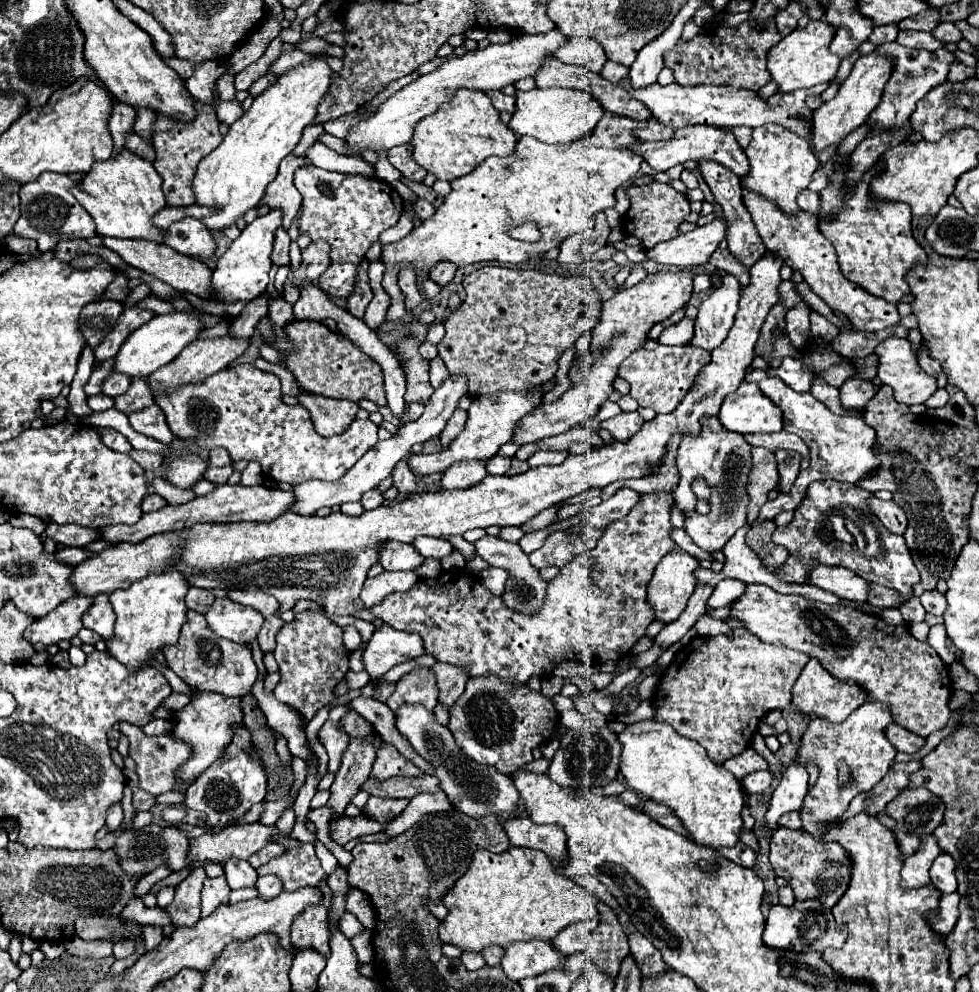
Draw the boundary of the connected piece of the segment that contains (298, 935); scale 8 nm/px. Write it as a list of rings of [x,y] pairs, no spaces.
[[[322,903],[318,907],[308,907],[304,915],[298,915],[290,935],[294,949],[314,949],[320,955],[330,957],[330,929]]]

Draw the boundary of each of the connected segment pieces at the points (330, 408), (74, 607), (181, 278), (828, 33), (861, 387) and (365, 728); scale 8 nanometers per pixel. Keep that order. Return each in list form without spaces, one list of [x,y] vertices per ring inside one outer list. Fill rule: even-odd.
[[[300,393],[300,403],[310,411],[312,423],[316,433],[322,437],[332,437],[344,433],[350,423],[356,419],[358,405],[354,401],[340,401],[340,399],[330,399],[324,395],[314,395],[314,393]]]
[[[76,595],[74,599],[68,599],[62,603],[62,607],[54,609],[52,615],[46,615],[46,619],[36,619],[30,627],[24,631],[24,639],[32,645],[44,643],[60,643],[62,639],[72,639],[78,635],[78,629],[82,629],[82,615],[92,605],[92,597],[88,595]]]
[[[106,237],[104,245],[112,251],[116,251],[128,265],[132,265],[144,273],[154,275],[156,279],[168,283],[176,291],[188,291],[188,293],[198,295],[202,299],[210,297],[210,275],[212,275],[212,271],[202,261],[198,261],[194,257],[186,257],[186,255],[166,247],[166,245],[150,243],[144,239],[110,239],[110,237]]]
[[[822,19],[810,21],[806,27],[794,29],[790,35],[786,35],[778,45],[774,45],[768,53],[768,71],[772,73],[772,79],[780,85],[782,93],[790,93],[800,87],[814,87],[818,83],[828,83],[836,77],[836,71],[840,67],[840,57],[830,53],[830,41],[834,39],[836,29]]]
[[[850,379],[840,387],[840,401],[848,409],[858,409],[858,407],[864,407],[878,391],[880,387],[870,381]]]
[[[350,709],[350,713],[342,719],[342,727],[348,731],[350,737],[366,737],[370,735],[370,723],[366,723],[356,711]]]

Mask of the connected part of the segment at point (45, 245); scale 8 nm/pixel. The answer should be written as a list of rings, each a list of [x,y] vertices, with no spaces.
[[[44,173],[38,179],[24,183],[20,189],[20,219],[14,225],[16,235],[30,237],[38,243],[40,251],[52,251],[62,239],[90,239],[96,235],[94,219],[90,213],[74,199],[68,191],[76,187],[76,181],[70,175],[62,173]]]

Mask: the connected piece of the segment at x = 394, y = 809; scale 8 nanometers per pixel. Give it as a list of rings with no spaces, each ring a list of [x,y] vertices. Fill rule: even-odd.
[[[370,797],[362,811],[368,817],[372,817],[374,821],[386,825],[392,819],[396,819],[406,807],[408,807],[406,799],[378,799],[378,797]]]

